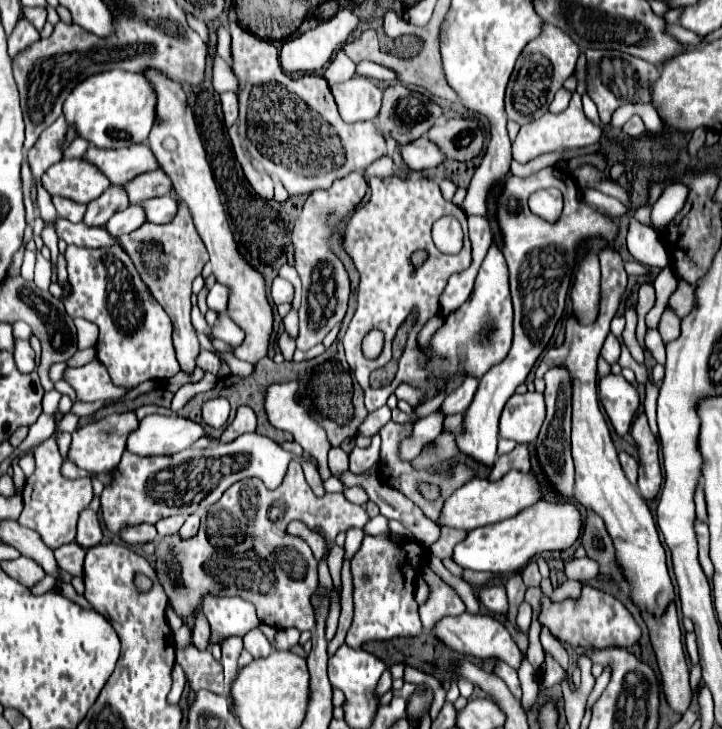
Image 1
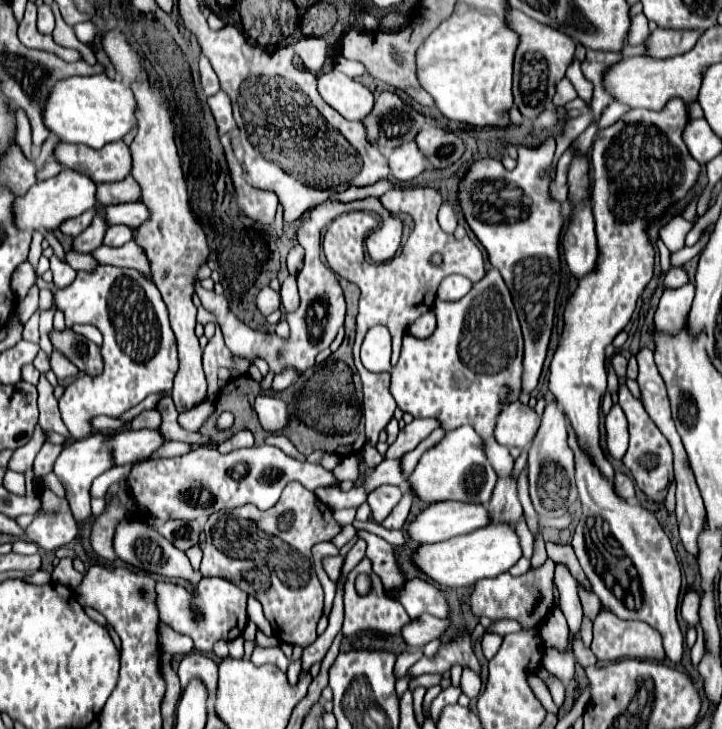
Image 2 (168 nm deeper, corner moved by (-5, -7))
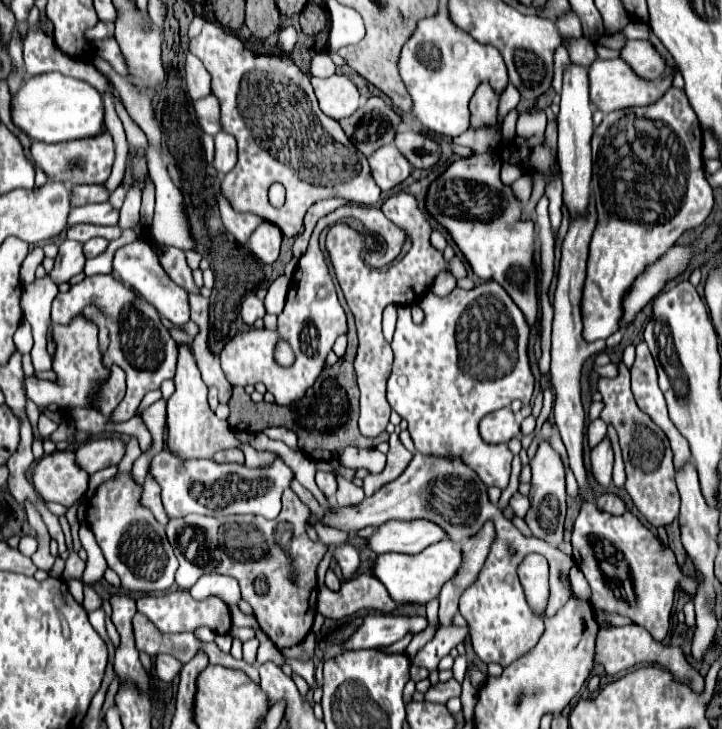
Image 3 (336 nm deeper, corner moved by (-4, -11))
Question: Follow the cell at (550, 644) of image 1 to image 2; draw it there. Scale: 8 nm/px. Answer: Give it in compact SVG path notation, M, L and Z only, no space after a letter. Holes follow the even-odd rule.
M554 584L555 591L555 609L545 617L545 621L541 623L541 633L543 633L543 641L545 645L553 645L553 647L565 647L567 645L567 635L569 635L569 627L567 621L559 609L559 592Z

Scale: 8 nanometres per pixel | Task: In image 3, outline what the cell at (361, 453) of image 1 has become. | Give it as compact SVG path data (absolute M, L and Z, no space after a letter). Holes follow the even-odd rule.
M318 471L318 473L316 473L316 483L318 483L318 487L324 491L326 497L332 497L332 495L336 493L336 489L338 489L336 477L334 477L332 473L326 473L326 471Z

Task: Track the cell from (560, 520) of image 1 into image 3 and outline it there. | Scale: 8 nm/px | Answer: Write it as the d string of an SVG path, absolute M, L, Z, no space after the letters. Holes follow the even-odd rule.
M444 539L442 543L434 543L426 547L426 551L416 555L406 553L386 553L376 559L376 565L372 573L386 585L390 597L396 603L428 603L436 599L450 579L460 571L462 567L462 551L454 547L454 541Z

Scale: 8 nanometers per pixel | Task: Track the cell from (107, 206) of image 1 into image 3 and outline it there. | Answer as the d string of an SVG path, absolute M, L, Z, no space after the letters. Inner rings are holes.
M64 241L60 245L58 257L56 257L56 265L50 273L50 277L60 285L66 283L70 277L82 273L86 257L84 257L84 245L78 241Z

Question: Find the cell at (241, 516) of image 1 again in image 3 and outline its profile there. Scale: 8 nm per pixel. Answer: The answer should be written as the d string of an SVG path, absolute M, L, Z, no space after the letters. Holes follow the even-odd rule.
M286 489L286 493L282 495L282 511L274 521L256 515L226 515L220 527L222 557L214 571L220 575L230 575L240 583L242 599L252 605L258 623L264 623L264 633L272 639L272 643L278 649L288 649L302 643L310 633L316 617L316 569L326 553L326 545L316 545L308 537L306 533L310 525L308 519L310 519L308 505L304 505L292 489Z

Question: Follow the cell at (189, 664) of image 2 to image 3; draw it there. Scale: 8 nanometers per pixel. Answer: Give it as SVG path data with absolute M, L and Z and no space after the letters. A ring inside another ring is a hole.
M158 655L154 667L156 667L156 677L160 681L166 681L168 683L168 681L174 681L178 677L180 669L184 667L184 663L180 663L178 659L174 659L170 655Z

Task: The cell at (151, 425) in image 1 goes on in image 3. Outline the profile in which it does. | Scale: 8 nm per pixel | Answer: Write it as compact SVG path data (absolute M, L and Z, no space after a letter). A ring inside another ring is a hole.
M94 439L74 449L78 465L86 469L90 475L110 465L118 465L124 457L124 451L126 443L122 439Z

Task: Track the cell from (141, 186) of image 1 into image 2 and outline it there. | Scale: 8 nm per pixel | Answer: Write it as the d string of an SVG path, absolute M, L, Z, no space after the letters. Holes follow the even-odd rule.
M131 175L115 183L97 183L97 193L95 193L97 203L101 205L139 201L139 195L141 195L141 187Z

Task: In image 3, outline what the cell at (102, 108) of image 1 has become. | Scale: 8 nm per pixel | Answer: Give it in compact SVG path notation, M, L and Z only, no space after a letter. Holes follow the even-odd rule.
M44 73L28 79L18 95L12 97L12 119L32 141L62 143L90 139L104 133L104 101L86 81L62 73Z

